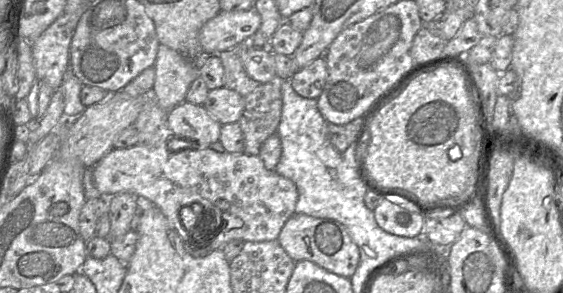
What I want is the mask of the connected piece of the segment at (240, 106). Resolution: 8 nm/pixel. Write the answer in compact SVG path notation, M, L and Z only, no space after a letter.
M225 87L216 88L209 90L203 106L220 124L236 123L244 109L244 97Z

